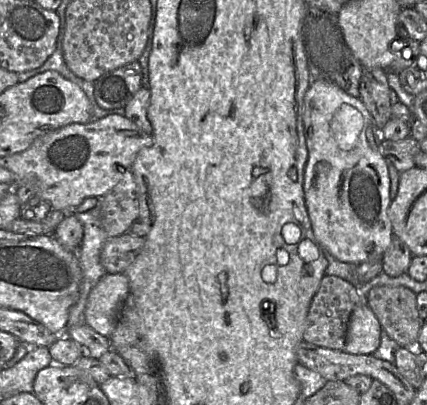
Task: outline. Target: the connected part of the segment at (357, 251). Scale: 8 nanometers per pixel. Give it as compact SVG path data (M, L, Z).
M315 80L304 95L302 116L308 150L303 190L317 241L323 250L329 251L342 262L360 264L368 259L383 259L394 235L388 217L392 199L387 161L379 149L382 138L371 113L361 98L347 94L338 86L325 80Z

